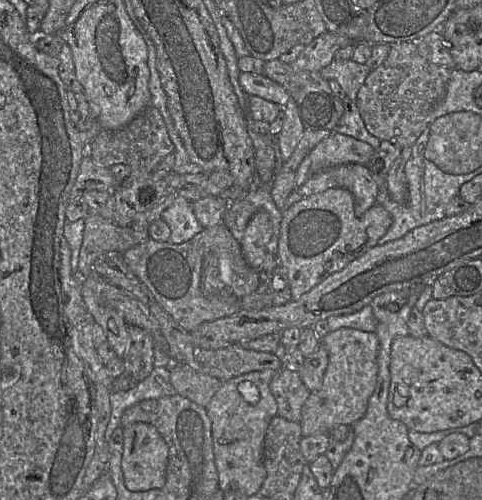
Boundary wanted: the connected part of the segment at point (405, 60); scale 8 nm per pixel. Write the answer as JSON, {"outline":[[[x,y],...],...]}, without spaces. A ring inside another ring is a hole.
{"outline":[[[396,42],[390,44],[389,51],[381,64],[374,70],[368,70],[354,101],[366,130],[380,141],[387,140],[399,148],[415,144],[426,125],[426,118],[433,108],[443,99],[451,69],[432,63],[422,57],[416,42]]]}

